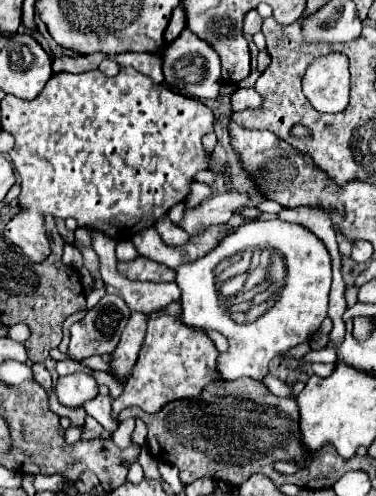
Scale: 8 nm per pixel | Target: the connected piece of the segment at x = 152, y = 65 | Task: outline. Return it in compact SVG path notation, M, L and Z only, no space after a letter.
M129 52L129 54L119 54L117 62L121 66L135 66L135 70L153 78L153 82L163 82L163 58L153 56L153 54L139 54L139 52Z

